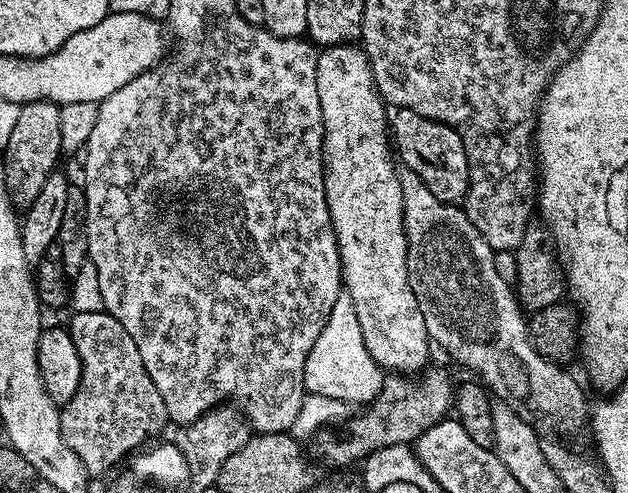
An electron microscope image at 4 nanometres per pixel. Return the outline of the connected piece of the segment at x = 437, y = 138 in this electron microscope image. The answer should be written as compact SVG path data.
M409 108L399 109L390 120L394 142L403 167L413 172L423 188L444 204L459 205L468 193L468 159L464 140L450 124L426 118Z

